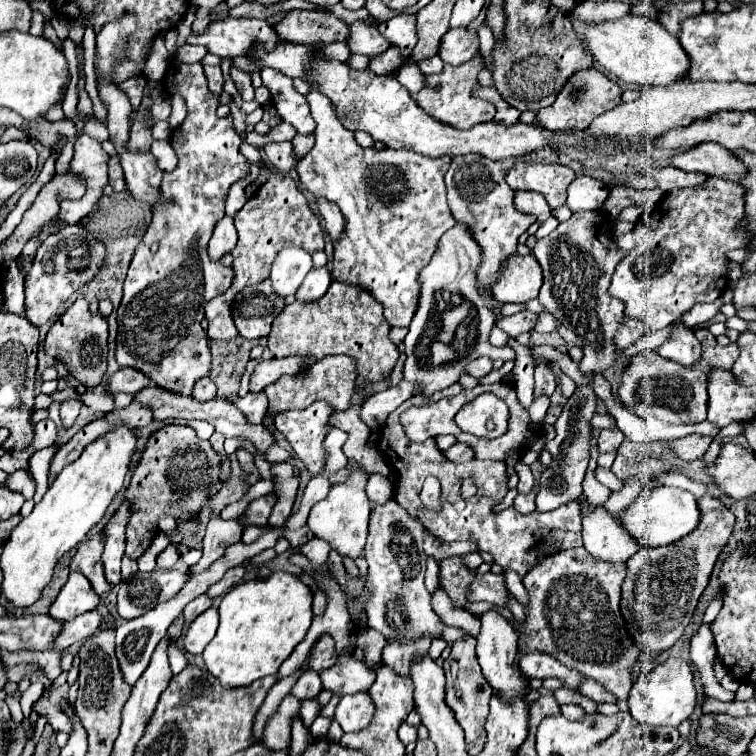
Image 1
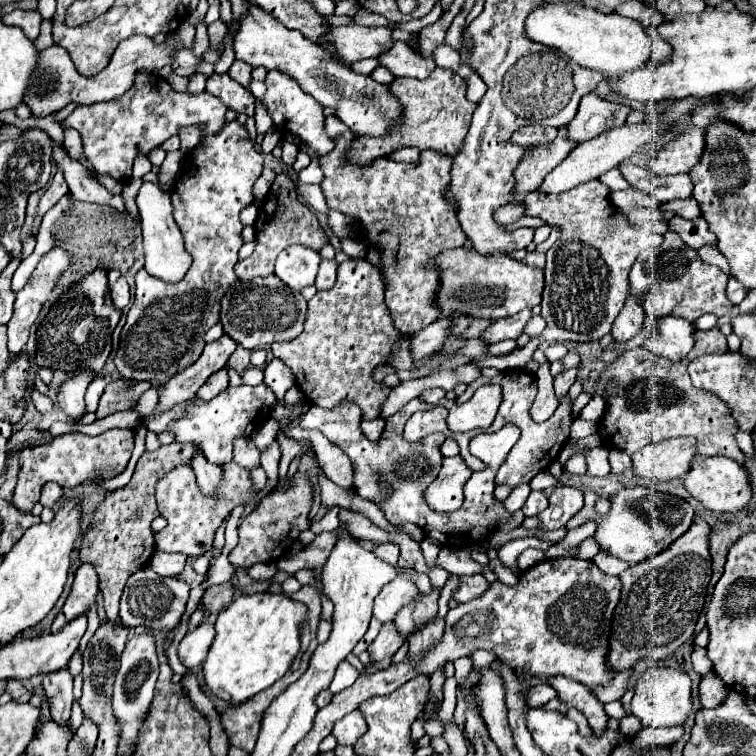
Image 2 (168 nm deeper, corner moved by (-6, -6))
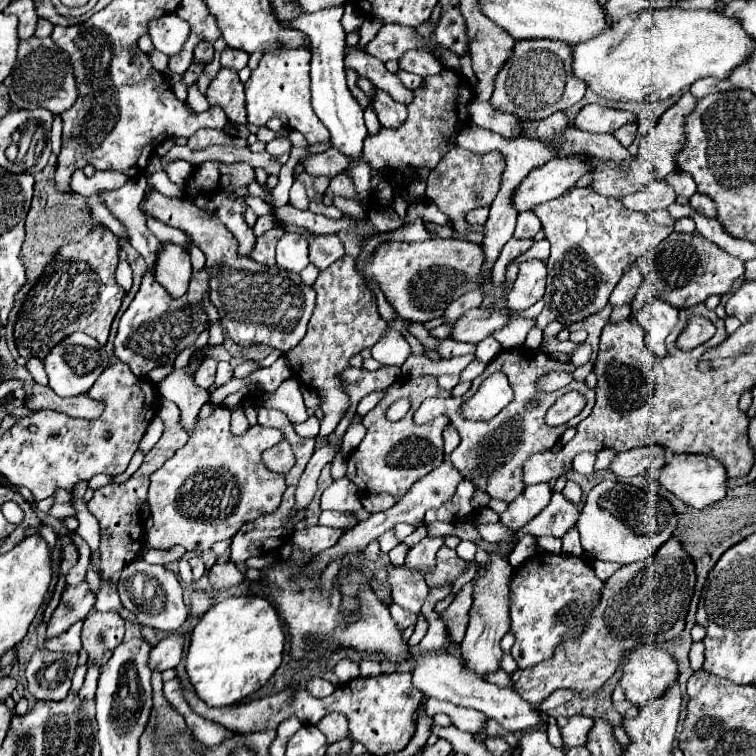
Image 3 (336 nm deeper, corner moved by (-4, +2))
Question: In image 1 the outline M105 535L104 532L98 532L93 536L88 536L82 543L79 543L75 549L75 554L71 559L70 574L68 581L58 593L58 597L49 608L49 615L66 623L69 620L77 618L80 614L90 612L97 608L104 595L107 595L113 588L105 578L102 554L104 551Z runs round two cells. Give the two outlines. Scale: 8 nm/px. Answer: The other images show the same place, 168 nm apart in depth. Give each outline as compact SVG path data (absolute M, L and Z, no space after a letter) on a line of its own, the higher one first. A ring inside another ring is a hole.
M98 532L93 536L88 536L75 549L75 554L71 559L70 571L81 571L91 582L96 593L104 597L113 588L105 578L102 554L104 551L105 535Z
M70 571L68 581L49 608L49 615L58 622L66 623L94 610L102 599L83 572Z

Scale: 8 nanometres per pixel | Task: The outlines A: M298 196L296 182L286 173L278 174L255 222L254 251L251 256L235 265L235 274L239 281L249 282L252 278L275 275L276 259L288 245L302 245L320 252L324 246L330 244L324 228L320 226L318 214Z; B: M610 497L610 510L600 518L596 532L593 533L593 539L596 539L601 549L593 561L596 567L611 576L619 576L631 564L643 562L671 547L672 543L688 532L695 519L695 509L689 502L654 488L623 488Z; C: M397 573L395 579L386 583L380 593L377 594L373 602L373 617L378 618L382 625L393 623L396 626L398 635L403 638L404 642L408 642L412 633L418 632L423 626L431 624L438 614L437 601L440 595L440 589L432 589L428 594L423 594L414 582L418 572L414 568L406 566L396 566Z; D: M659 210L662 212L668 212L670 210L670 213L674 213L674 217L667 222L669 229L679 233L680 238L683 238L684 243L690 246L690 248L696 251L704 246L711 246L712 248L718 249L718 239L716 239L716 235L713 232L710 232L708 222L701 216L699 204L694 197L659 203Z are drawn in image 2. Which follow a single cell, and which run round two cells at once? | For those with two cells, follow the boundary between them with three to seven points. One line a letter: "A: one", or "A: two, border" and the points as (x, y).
A: one
B: two, border (601, 550), (623, 559), (630, 565)
C: two, border (423, 594), (415, 602), (410, 602), (402, 607), (393, 622)
D: two, border (674, 215), (677, 214), (687, 219), (694, 219), (700, 216)

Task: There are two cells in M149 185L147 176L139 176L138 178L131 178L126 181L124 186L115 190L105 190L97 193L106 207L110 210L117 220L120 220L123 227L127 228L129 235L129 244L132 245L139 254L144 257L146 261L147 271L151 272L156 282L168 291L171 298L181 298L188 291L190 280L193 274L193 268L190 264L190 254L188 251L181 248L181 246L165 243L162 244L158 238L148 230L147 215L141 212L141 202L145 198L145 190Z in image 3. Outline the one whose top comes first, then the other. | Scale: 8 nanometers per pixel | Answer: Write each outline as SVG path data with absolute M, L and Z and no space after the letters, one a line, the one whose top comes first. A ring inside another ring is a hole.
M143 174L138 178L128 179L121 188L105 190L97 195L106 203L110 213L127 228L129 244L144 257L147 271L153 275L162 243L148 230L147 215L141 212L141 202L148 185L147 176Z
M165 243L159 249L153 276L156 282L168 291L171 298L181 298L188 291L193 274L190 261L188 251L179 245Z

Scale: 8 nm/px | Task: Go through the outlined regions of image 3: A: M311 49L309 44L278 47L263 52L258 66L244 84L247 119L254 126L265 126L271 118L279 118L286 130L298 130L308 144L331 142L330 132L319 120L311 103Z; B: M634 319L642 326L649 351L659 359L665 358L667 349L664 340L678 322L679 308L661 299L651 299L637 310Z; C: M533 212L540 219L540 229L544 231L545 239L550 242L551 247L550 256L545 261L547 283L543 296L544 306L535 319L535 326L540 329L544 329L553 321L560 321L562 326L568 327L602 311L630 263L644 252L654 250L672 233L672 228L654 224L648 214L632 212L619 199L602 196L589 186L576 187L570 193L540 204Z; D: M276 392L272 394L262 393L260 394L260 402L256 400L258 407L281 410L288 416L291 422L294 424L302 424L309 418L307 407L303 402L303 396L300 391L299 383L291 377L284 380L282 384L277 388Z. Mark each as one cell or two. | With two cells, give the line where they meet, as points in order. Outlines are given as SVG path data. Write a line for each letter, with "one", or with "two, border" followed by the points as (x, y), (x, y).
A: one
B: one
C: one
D: one

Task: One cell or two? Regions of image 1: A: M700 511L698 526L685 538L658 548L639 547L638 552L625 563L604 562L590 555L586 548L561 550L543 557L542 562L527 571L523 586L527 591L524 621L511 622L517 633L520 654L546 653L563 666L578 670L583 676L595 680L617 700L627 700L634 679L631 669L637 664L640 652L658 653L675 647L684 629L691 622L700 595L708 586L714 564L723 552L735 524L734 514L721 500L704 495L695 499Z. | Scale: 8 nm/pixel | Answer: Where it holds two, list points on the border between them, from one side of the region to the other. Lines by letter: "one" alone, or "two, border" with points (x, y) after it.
A: two, border (625, 563), (625, 576), (620, 586), (619, 609), (625, 629), (631, 639), (642, 649)

